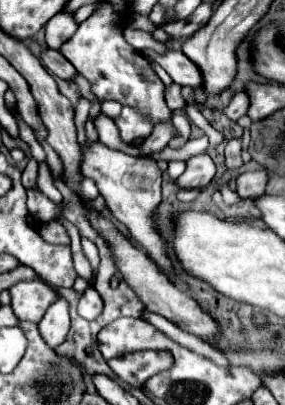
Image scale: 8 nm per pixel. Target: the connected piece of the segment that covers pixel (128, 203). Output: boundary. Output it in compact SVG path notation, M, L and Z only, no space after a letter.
M100 140L98 142L88 142L88 144L90 146L82 148L84 158L82 158L80 172L84 174L84 178L90 178L90 180L96 182L100 194L104 196L104 202L106 202L108 210L114 214L114 218L118 218L122 224L128 226L132 238L136 238L144 246L148 256L158 266L162 266L168 274L172 274L170 258L164 250L162 238L158 238L158 232L154 228L154 218L152 218L152 212L156 210L156 206L162 200L162 194L160 194L162 170L158 168L156 160L128 156L120 150L112 150L108 146L104 146Z

